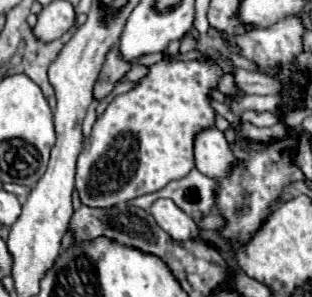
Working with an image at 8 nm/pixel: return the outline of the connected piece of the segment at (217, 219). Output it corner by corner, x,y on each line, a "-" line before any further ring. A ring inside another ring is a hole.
211,212
209,216
205,216
201,222
199,222
199,228
221,228
221,226
225,226
227,224
227,218
223,218
219,212

